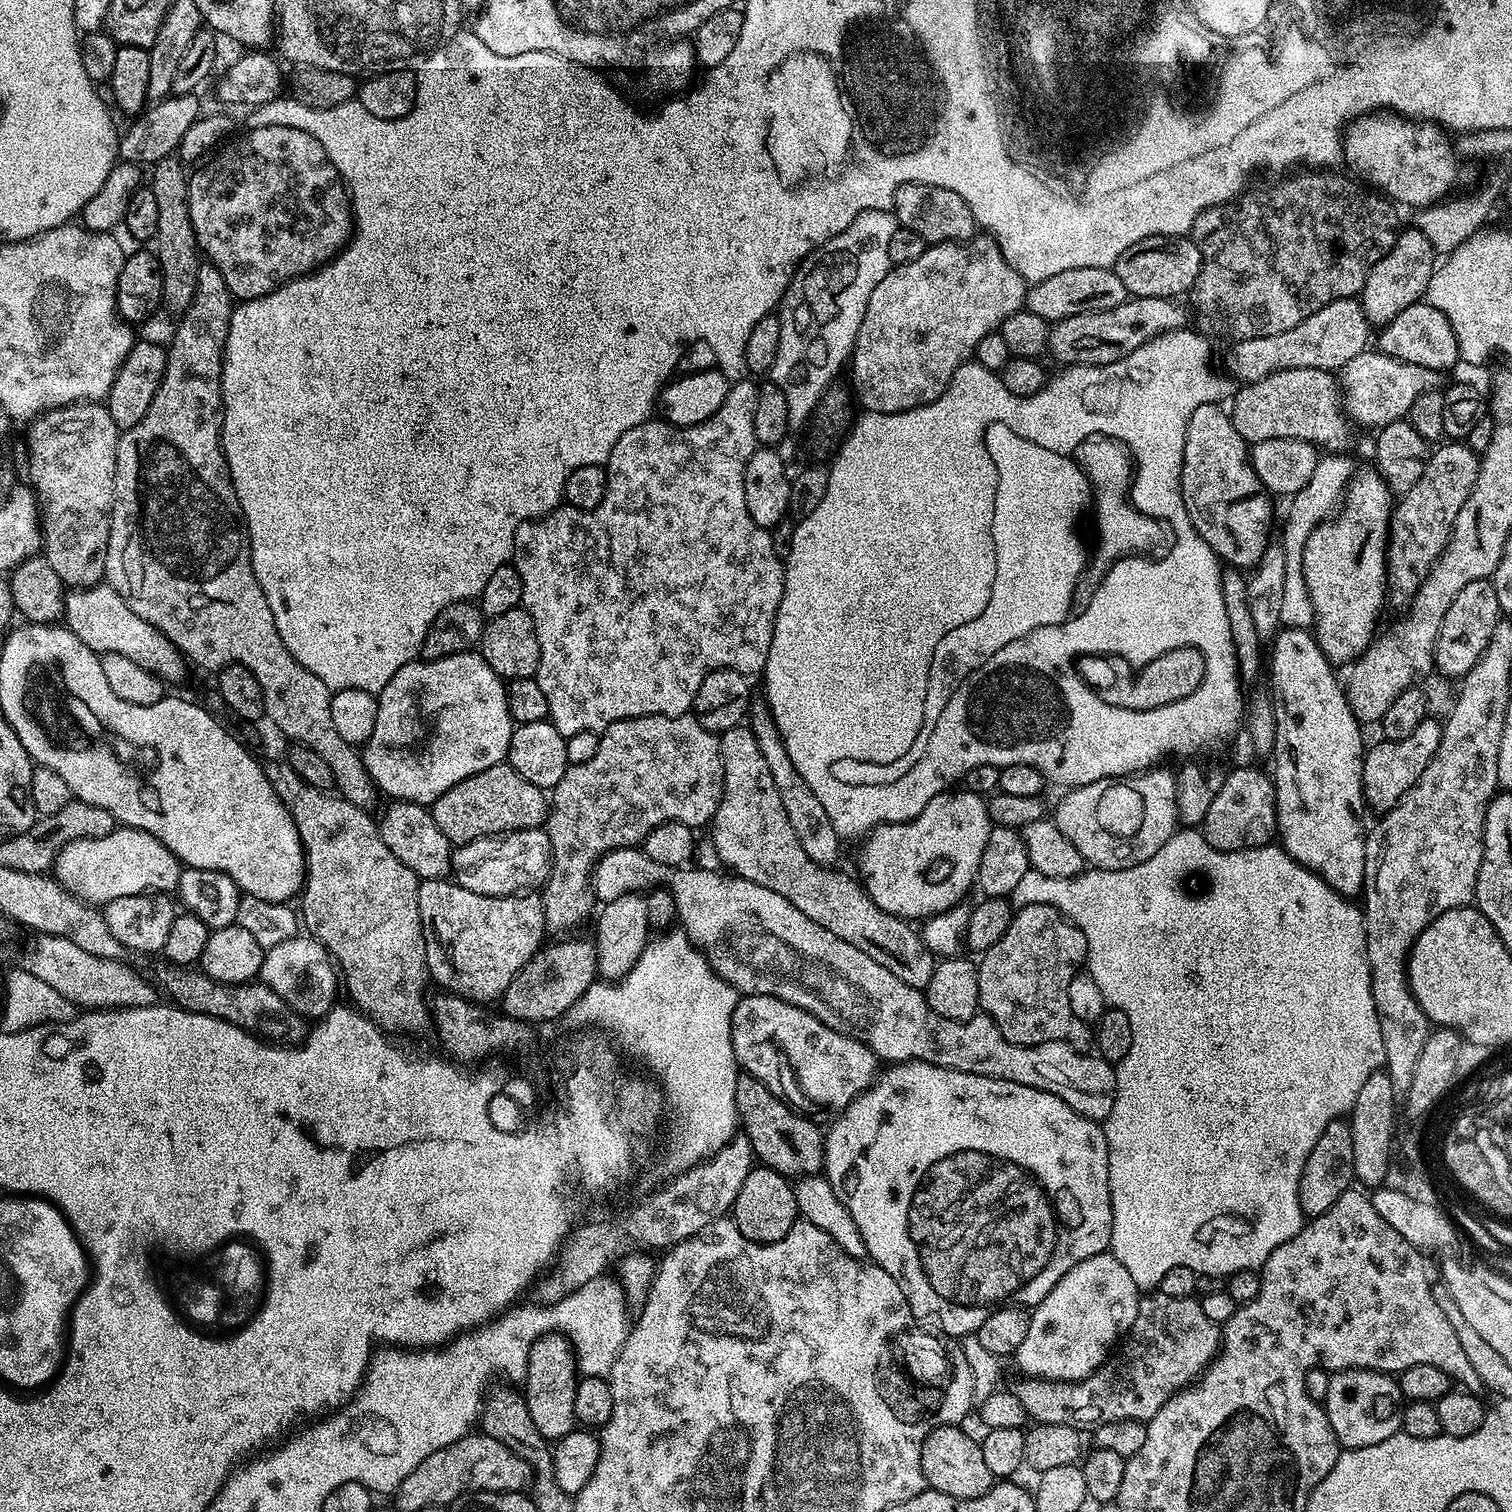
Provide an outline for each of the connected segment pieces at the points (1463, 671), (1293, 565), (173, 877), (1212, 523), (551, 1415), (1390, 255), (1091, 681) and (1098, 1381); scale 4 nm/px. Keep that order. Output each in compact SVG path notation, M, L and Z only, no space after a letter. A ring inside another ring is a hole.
M1491 579L1470 582L1470 586L1464 587L1458 598L1454 598L1450 610L1446 610L1446 618L1442 618L1442 630L1438 630L1436 639L1435 671L1441 672L1444 676L1456 676L1455 678L1467 675L1478 662L1482 652L1486 650L1494 626L1501 619L1498 594L1494 594Z
M1328 454L1317 459L1314 474L1310 474L1310 482L1302 486L1296 495L1291 497L1288 517L1284 520L1284 540L1282 547L1286 554L1286 590L1282 593L1282 614L1280 623L1285 628L1311 629L1316 622L1314 606L1310 602L1310 590L1306 590L1306 578L1302 570L1302 558L1306 538L1310 538L1312 531L1326 520L1331 520L1341 507L1344 493L1352 483L1354 467L1342 454Z
M116 826L105 837L70 841L57 852L54 863L54 879L67 892L93 906L149 890L156 894L171 893L180 881L181 871L179 858L154 834L127 826Z
M1219 403L1203 404L1198 406L1198 410L1194 410L1194 414L1190 414L1190 422L1186 426L1186 438L1184 439L1184 457L1182 458L1182 474L1180 475L1180 489L1182 490L1182 502L1186 506L1186 514L1190 514L1190 522L1194 526L1194 530L1198 530L1198 534L1212 547L1212 551L1225 565L1238 568L1241 570L1251 570L1262 558L1262 554L1268 548L1270 537L1268 531L1272 528L1272 503L1273 497L1262 486L1262 482L1258 478L1258 474L1254 474L1252 469L1252 461L1250 459L1249 445L1238 434L1238 430L1234 430L1231 415L1227 411L1220 409Z
M549 1334L532 1341L528 1373L522 1382L522 1395L530 1410L530 1418L534 1418L534 1426L538 1426L538 1434L542 1434L549 1442L562 1439L577 1427L574 1414L577 1379L576 1354L566 1337Z
M1408 226L1396 237L1394 246L1381 258L1370 270L1370 274L1364 283L1364 290L1358 299L1369 325L1383 326L1398 318L1406 306L1421 303L1427 290L1427 284L1431 280L1432 273L1438 267L1437 252L1432 249L1429 239L1420 233L1416 227Z
M1178 648L1154 658L1149 664L1143 664L1139 670L1126 662L1121 656L1107 654L1088 654L1075 661L1076 670L1081 680L1087 684L1091 692L1102 702L1110 706L1118 706L1128 710L1141 712L1145 708L1166 706L1170 702L1178 702L1203 682L1208 663L1203 654L1196 648ZM1136 672L1140 672L1136 676ZM1152 693L1153 700L1148 700L1146 694Z
M1158 1290L1141 1295L1138 1314L1126 1336L1095 1372L1081 1380L1020 1378L1014 1393L1028 1417L1038 1424L1081 1430L1119 1420L1150 1421L1172 1395L1199 1377L1222 1347L1221 1325L1206 1318L1199 1299L1170 1298Z

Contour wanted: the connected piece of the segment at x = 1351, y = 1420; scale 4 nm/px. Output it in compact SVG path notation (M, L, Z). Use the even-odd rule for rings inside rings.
M1344 1368L1341 1372L1331 1373L1322 1407L1328 1414L1336 1441L1341 1449L1347 1450L1386 1442L1386 1438L1401 1431L1400 1413L1405 1403L1395 1375L1369 1368Z

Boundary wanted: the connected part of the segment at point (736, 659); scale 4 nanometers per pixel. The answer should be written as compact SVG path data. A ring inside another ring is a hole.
M740 380L729 387L726 402L722 402L716 413L702 424L678 428L663 418L649 418L644 424L634 426L634 430L626 430L626 434L614 442L614 450L606 465L606 494L598 507L583 512L561 506L539 520L523 520L518 526L510 563L518 570L518 578L522 578L522 607L530 614L538 634L540 661L534 679L538 686L542 686L542 694L546 694L546 706L552 723L564 737L583 732L599 734L615 720L635 716L685 715L692 708L698 686L702 686L702 678L706 678L706 674L719 668L745 674L763 673L767 669L775 618L784 593L785 561L774 552L771 531L758 526L754 518L750 518L750 510L746 510L744 475L758 447L756 415L759 401L759 387L748 380Z

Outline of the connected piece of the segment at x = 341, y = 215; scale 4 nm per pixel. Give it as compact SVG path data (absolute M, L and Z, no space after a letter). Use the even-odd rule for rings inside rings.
M290 126L248 128L245 133L245 136L238 137L233 144L225 143L219 149L221 152L209 164L201 163L199 165L201 168L188 176L188 209L190 210L192 229L196 235L197 249L206 257L207 263L218 269L230 290L230 294L240 302L265 296L267 292L285 284L287 280L296 280L299 276L307 276L309 272L315 272L321 264L328 263L332 257L337 256L344 249L344 245L352 239L354 227L348 189L345 188L344 181L340 178L339 170L330 162L326 150L322 150L322 146L310 133L294 130Z

